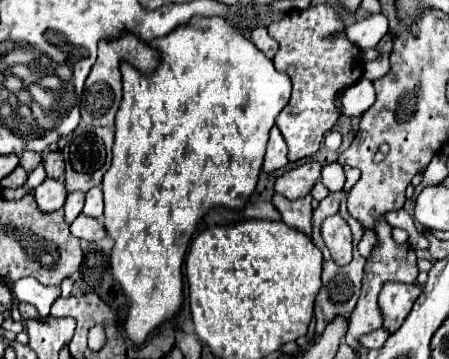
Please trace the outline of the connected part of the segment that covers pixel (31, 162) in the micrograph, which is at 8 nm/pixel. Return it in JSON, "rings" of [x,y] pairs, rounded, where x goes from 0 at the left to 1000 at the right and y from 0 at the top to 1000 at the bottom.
{"rings":[[[51,423],[51,429],[47,429],[47,462],[51,462],[60,479],[73,479],[87,451],[91,451],[91,429],[82,429],[82,423]]]}

